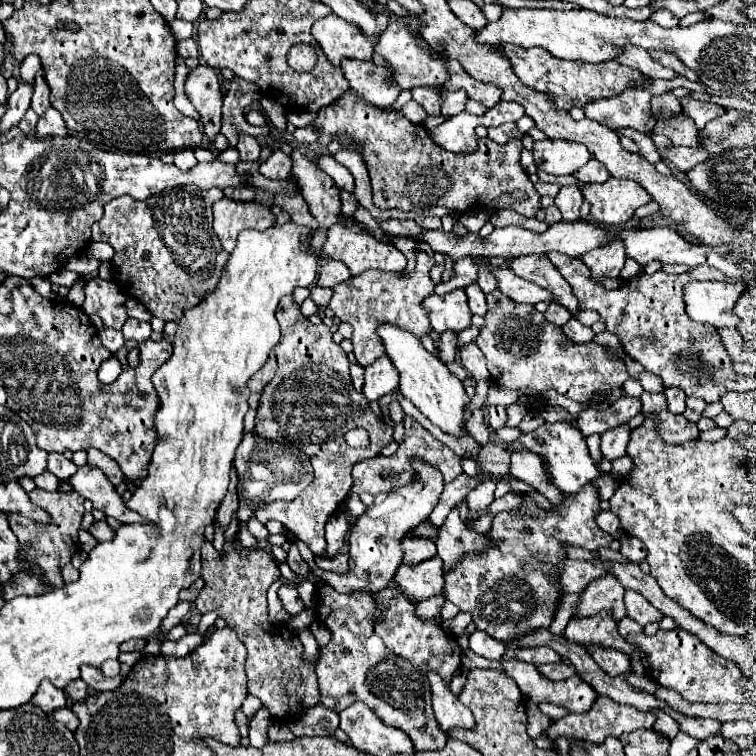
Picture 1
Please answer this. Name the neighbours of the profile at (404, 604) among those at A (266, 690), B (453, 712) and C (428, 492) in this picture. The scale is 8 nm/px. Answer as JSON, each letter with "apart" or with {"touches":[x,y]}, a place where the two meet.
{"A":{"touches":[317,682]},"B":{"touches":[430,698]},"C":{"touches":[352,591]}}

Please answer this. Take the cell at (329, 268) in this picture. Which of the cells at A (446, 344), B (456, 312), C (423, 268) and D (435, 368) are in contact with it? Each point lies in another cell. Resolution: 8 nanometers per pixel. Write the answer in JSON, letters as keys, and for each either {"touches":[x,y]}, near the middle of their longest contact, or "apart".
{"A":"apart","B":"apart","C":{"touches":[343,281]},"D":"apart"}

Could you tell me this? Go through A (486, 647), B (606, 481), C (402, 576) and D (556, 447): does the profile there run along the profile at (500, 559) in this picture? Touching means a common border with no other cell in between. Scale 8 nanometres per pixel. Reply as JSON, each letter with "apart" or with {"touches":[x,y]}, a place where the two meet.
{"A":{"touches":[491,636]},"B":{"touches":[597,490]},"C":{"touches":[443,583]},"D":{"touches":[578,490]}}

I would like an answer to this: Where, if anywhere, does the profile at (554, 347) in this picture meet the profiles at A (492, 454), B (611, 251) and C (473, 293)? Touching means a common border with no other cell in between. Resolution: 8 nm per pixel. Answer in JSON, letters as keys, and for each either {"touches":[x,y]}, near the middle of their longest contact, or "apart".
{"A":"apart","B":"apart","C":{"touches":[486,305]}}

